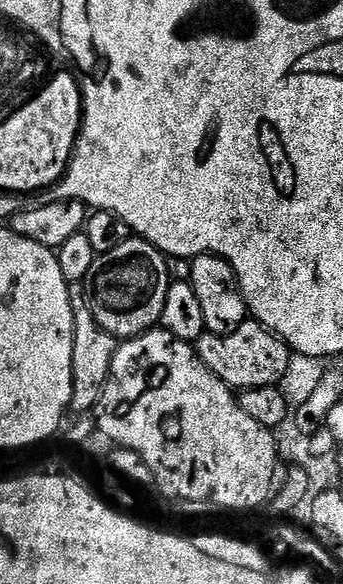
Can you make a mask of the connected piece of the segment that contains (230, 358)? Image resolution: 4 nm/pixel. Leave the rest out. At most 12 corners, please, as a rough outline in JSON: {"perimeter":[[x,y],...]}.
{"perimeter":[[253,319],[203,333],[198,358],[234,391],[277,386],[292,350]]}

